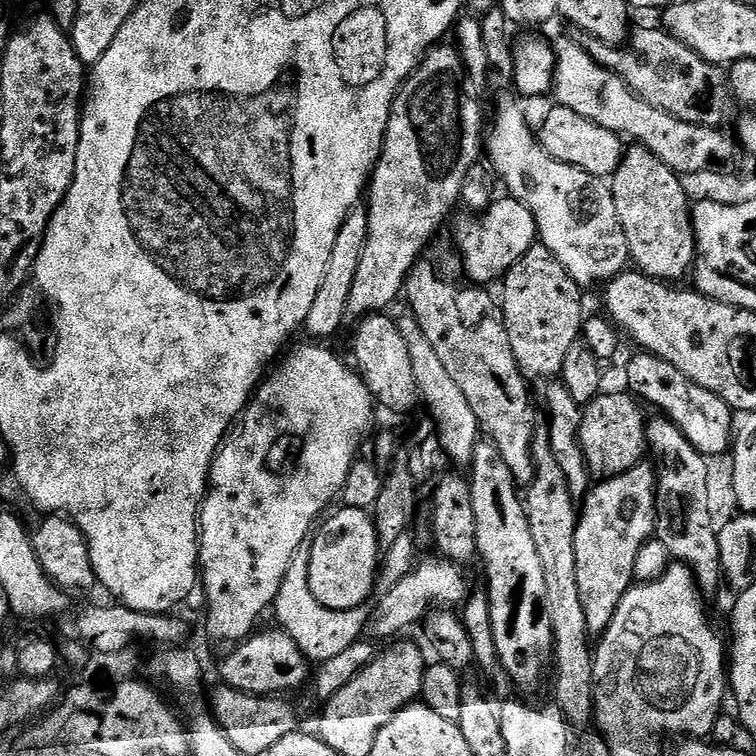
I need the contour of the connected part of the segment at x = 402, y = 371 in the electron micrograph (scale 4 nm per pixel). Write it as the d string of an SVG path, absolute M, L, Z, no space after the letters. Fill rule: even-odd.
M388 314L365 316L356 328L356 337L352 340L352 352L356 355L355 371L364 379L364 385L370 390L373 401L392 412L408 412L418 404L418 393L414 382L414 369L410 366L409 350L402 334L396 328L396 320Z

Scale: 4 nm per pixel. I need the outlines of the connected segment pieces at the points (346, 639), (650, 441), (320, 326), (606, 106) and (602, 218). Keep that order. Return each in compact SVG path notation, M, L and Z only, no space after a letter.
M311 539L304 540L298 550L294 550L294 558L290 558L290 567L286 570L286 578L282 578L282 586L278 590L274 611L279 627L287 636L294 638L298 650L313 665L324 664L330 658L342 654L350 646L354 646L365 635L370 615L367 607L354 608L351 612L332 612L318 598L314 598L314 590L310 590L310 550Z
M667 418L659 419L649 419L646 424L646 444L656 470L654 536L666 546L673 561L685 564L691 570L701 593L711 598L722 588L722 573L716 537L718 524L711 514L707 494L707 459L690 444L678 425Z
M357 206L348 213L346 222L338 230L338 238L334 238L334 250L330 253L330 262L326 266L326 274L322 278L322 286L318 286L318 294L310 306L310 314L306 314L303 331L309 332L309 337L317 341L327 341L327 336L332 336L348 316L348 303L350 302L350 286L354 286L354 274L358 274L358 262L362 262L362 250L366 250L366 234L368 233L368 210L367 207Z
M570 40L555 45L556 71L555 103L566 110L574 110L582 118L598 127L635 142L655 154L666 167L677 174L735 173L737 143L720 128L703 128L682 122L654 106L642 102L622 82L620 76L601 67L585 47L579 48Z
M504 100L496 108L496 125L493 128L491 125L486 132L486 160L499 183L500 180L504 183L504 188L508 191L505 193L511 199L522 202L522 206L526 206L526 210L534 214L539 243L545 244L550 254L554 254L554 258L562 262L566 274L570 274L570 278L574 278L581 289L588 290L595 284L607 285L609 280L613 280L629 267L626 234L622 230L622 222L618 222L618 210L614 206L611 187L599 176L586 174L566 162L552 160L550 154L546 154L546 150L540 145L534 128L528 125L523 110L512 100Z

